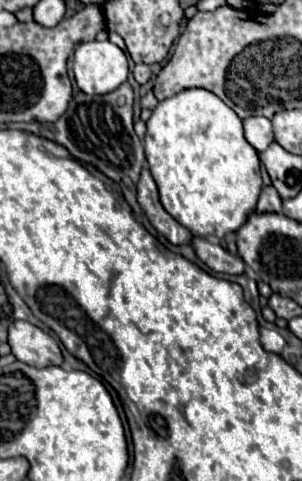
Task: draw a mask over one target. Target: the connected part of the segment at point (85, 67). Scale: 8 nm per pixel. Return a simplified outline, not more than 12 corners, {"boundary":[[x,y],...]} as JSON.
{"boundary":[[111,41],[79,43],[77,87],[111,93],[127,81],[127,55]]}

